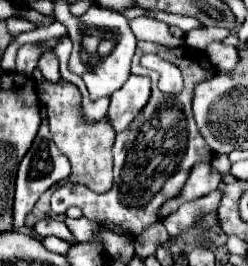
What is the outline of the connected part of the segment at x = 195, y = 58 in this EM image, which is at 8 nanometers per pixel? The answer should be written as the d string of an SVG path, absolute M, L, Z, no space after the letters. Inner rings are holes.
M137 42L131 74L149 76L149 70L145 70L139 64L139 58L147 52L159 54L161 58L173 62L183 72L183 78L185 78L183 92L179 96L165 96L159 88L153 88L147 106L139 112L139 116L135 116L129 128L125 128L125 132L119 132L115 138L113 188L105 194L97 194L97 192L81 192L81 184L63 184L51 196L53 212L65 212L67 208L77 206L83 210L85 218L91 218L93 222L101 222L101 224L121 224L129 228L133 236L137 236L149 224L157 222L159 206L181 192L193 164L213 158L211 148L205 144L203 136L197 130L197 124L193 120L193 110L191 110L193 88L197 82L203 82L215 74L213 66L205 58L205 54L195 48L187 48L187 46L165 48L157 42Z

